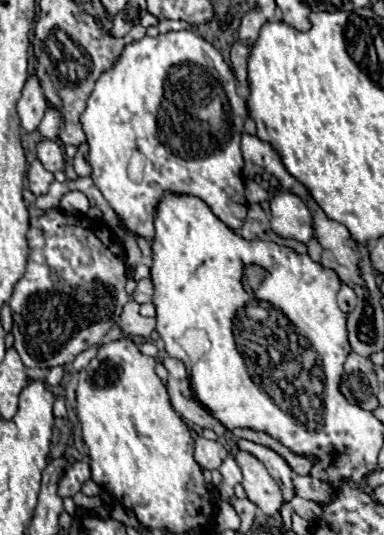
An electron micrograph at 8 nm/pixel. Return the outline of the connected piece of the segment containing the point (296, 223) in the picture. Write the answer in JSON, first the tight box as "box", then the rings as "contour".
{"box":[270,191,312,243],"contour":[[[282,191],[270,201],[270,211],[272,229],[280,237],[290,237],[302,243],[312,239],[312,215],[300,197]]]}

